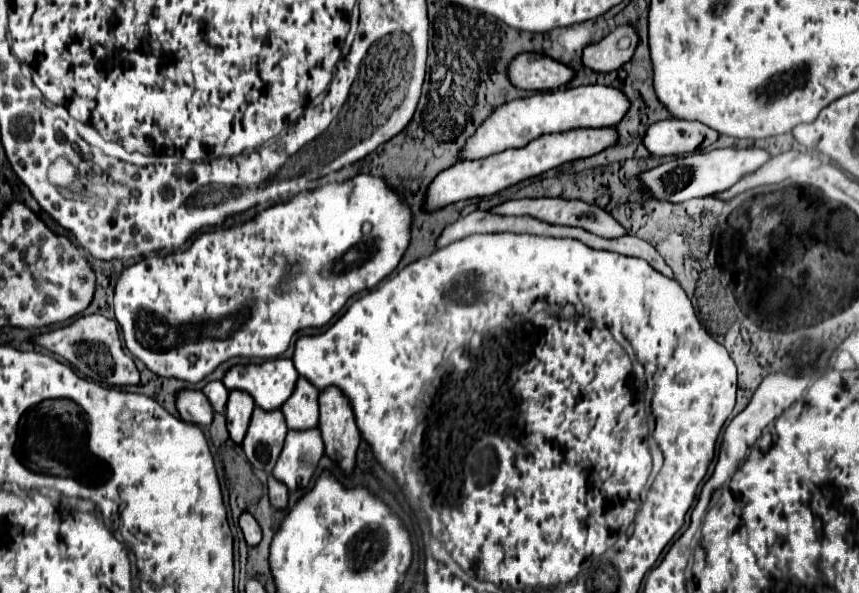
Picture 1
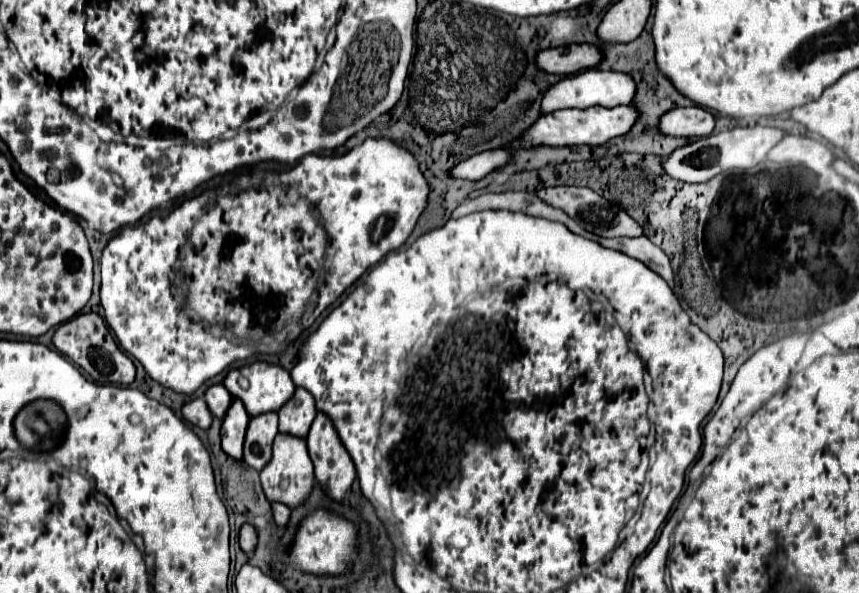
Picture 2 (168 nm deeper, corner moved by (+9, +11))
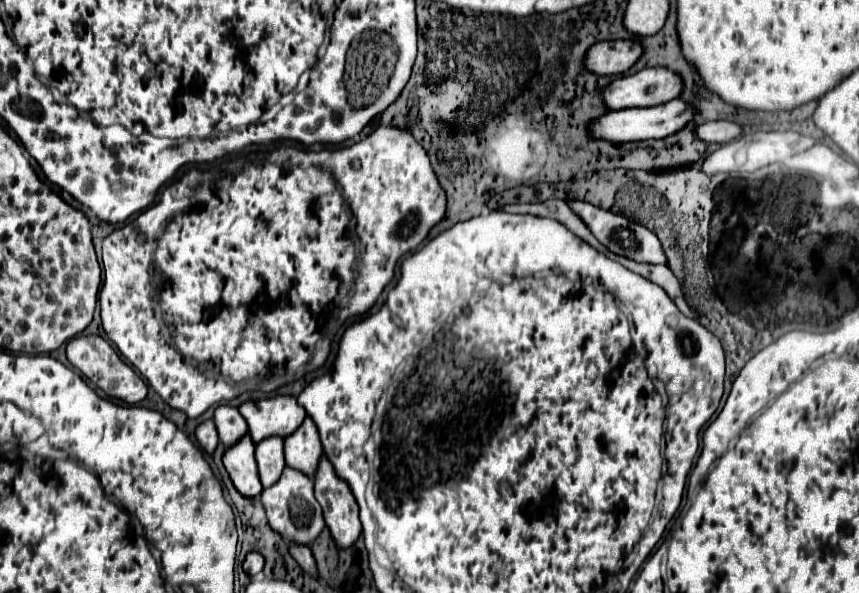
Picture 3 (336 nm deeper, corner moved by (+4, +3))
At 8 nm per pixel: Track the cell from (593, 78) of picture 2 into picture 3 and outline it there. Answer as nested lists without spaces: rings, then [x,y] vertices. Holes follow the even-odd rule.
[[[646,67],[634,75],[616,79],[606,89],[602,97],[608,109],[628,109],[628,107],[652,107],[680,97],[684,85],[678,73],[666,67]]]

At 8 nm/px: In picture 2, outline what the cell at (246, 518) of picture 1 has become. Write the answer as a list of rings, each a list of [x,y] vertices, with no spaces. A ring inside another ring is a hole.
[[[245,523],[245,525],[241,527],[241,531],[239,531],[239,545],[241,545],[241,549],[243,549],[247,555],[253,553],[253,549],[255,549],[255,545],[257,545],[257,533],[255,533],[255,527],[253,527],[253,525]]]

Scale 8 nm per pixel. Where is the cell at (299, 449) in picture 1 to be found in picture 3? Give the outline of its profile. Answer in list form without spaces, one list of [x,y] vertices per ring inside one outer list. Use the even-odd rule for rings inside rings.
[[[286,467],[282,477],[278,479],[276,485],[268,487],[262,491],[260,501],[266,509],[266,517],[270,527],[282,535],[282,539],[286,543],[296,541],[298,545],[312,545],[314,539],[322,533],[324,529],[324,517],[322,517],[322,509],[314,497],[314,489],[312,489],[314,481],[310,477],[306,477],[304,473]]]

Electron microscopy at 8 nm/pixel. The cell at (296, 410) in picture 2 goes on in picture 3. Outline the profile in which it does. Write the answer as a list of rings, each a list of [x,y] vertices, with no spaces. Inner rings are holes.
[[[306,417],[302,427],[284,439],[286,465],[302,471],[310,479],[314,479],[318,461],[322,457],[322,445],[318,437],[318,429],[312,425],[312,419]]]

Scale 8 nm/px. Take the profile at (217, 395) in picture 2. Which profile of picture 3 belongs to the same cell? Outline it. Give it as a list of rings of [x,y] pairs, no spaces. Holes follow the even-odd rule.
[[[220,405],[216,409],[214,423],[216,423],[218,437],[226,447],[232,447],[248,433],[244,417],[238,413],[236,407],[230,407],[230,405]]]

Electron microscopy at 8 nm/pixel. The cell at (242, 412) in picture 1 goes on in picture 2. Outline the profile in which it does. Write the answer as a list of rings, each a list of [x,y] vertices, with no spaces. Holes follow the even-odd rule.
[[[233,399],[233,405],[227,409],[223,417],[223,427],[221,427],[223,451],[233,459],[243,457],[243,439],[245,439],[247,421],[249,421],[249,415],[245,413],[245,407],[241,405],[241,401]]]

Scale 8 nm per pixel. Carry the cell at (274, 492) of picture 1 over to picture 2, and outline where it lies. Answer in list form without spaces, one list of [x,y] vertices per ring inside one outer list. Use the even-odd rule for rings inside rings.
[[[273,501],[273,503],[271,503],[271,509],[273,509],[273,517],[275,517],[277,525],[285,527],[287,521],[289,521],[289,507],[283,505],[283,503],[275,503],[275,501]]]

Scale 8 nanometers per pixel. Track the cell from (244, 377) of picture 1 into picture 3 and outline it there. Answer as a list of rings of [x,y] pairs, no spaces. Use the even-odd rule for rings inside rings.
[[[288,395],[262,399],[258,403],[248,401],[240,407],[240,413],[248,423],[254,443],[260,443],[262,439],[274,435],[288,437],[302,425],[306,417],[306,411],[298,405],[296,397]]]

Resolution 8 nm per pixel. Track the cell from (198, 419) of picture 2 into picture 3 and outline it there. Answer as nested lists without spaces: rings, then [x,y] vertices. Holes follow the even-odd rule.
[[[204,421],[198,429],[196,429],[196,439],[200,443],[200,447],[212,455],[216,445],[218,445],[218,433],[216,433],[216,427],[214,427],[214,421]]]

